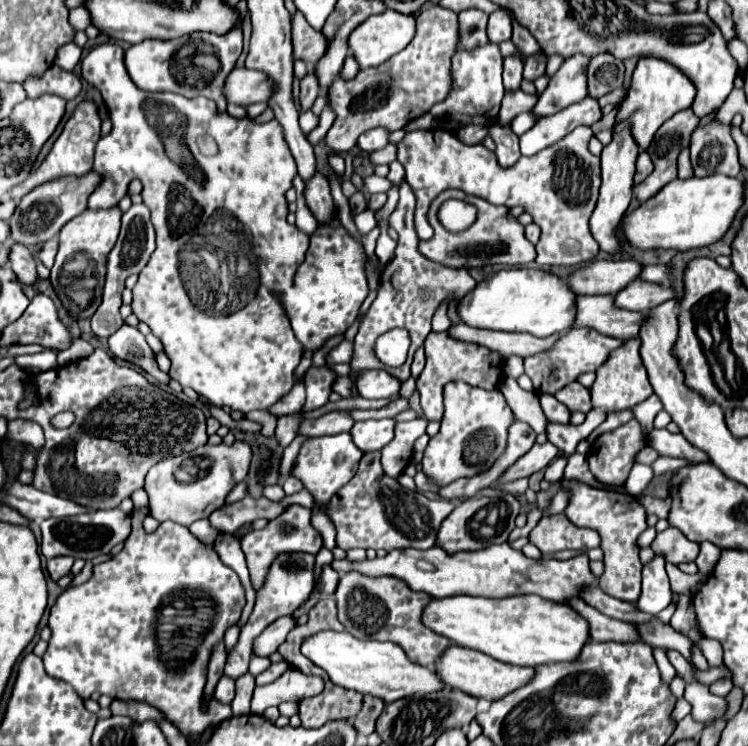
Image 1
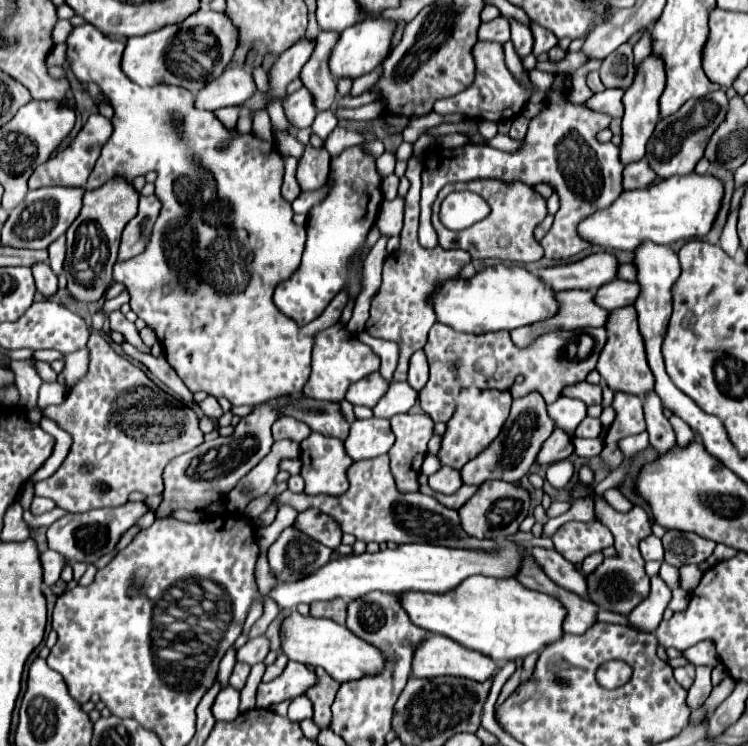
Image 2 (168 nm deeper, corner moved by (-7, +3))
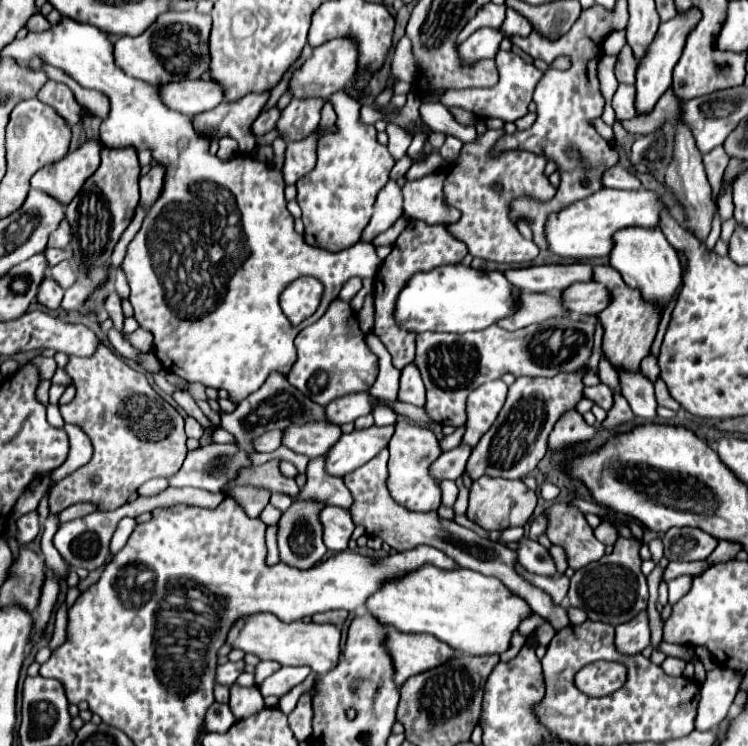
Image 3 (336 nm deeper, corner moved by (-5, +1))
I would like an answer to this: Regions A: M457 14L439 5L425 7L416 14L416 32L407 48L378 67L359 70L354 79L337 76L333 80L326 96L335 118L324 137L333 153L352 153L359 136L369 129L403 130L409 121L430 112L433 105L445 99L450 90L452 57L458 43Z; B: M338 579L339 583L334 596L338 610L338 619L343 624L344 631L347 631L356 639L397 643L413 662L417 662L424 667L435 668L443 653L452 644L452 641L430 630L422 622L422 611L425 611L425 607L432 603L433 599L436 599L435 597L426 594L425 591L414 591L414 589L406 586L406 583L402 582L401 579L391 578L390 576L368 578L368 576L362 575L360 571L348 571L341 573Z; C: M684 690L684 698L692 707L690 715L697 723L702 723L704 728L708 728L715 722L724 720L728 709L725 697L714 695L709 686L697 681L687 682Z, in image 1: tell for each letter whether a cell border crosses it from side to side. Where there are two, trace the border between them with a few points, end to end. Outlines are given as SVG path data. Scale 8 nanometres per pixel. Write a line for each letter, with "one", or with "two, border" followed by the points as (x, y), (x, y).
A: one
B: one
C: one

